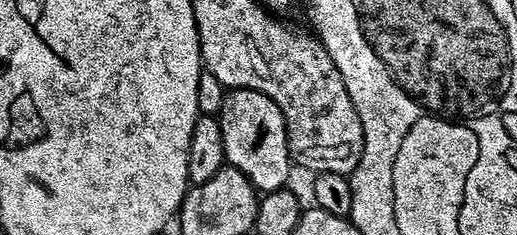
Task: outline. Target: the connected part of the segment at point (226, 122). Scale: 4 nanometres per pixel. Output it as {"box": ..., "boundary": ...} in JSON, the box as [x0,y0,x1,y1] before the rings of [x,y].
{"box":[221,90,293,193],"boundary":[[[254,90],[243,91],[232,91],[226,97],[221,113],[223,141],[227,147],[227,164],[236,168],[238,172],[244,172],[260,193],[282,192],[288,187],[287,179],[291,176],[291,168],[293,169],[291,135],[287,132],[287,119],[282,110],[265,94]]]}

